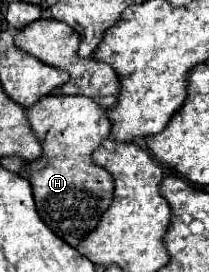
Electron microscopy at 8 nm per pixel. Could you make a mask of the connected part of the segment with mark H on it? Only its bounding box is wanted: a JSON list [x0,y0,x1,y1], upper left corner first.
[19,96,113,248]

